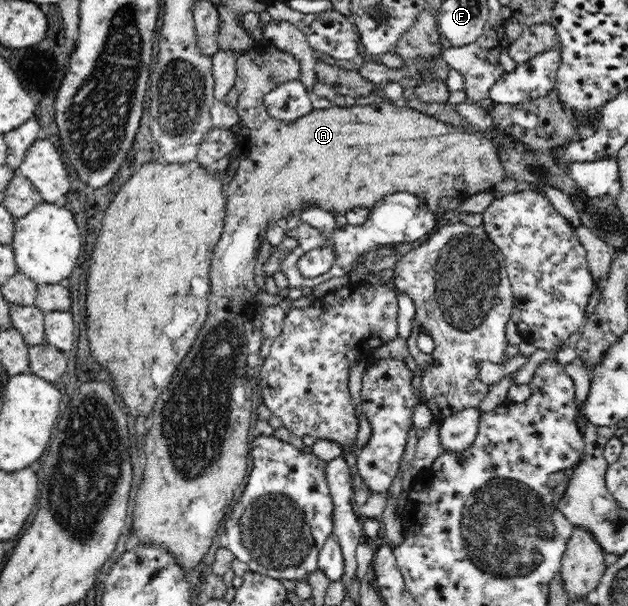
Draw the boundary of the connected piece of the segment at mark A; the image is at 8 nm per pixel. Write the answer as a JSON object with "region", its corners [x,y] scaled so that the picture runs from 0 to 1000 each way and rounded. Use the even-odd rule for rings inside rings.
{"region":[[[420,68],[417,71],[406,71],[401,74],[401,79],[387,86],[377,94],[377,109],[376,109],[376,130],[374,130],[374,147],[381,150],[381,165],[377,168],[376,183],[381,190],[382,201],[377,206],[376,216],[376,238],[374,238],[374,252],[373,259],[381,264],[381,274],[373,290],[368,294],[363,309],[358,314],[358,322],[361,325],[361,337],[358,337],[358,373],[355,373],[355,384],[352,394],[342,403],[341,417],[336,431],[334,442],[334,507],[333,518],[328,525],[328,530],[320,540],[320,548],[317,548],[317,561],[311,561],[304,581],[295,587],[291,601],[285,601],[282,614],[279,614],[279,624],[272,627],[269,640],[260,644],[260,650],[253,653],[250,667],[247,667],[247,677],[244,677],[244,700],[231,719],[231,752],[234,752],[234,769],[231,769],[231,782],[228,782],[228,795],[218,809],[218,822],[215,822],[215,835],[210,842],[210,875],[215,871],[215,878],[223,881],[220,884],[220,894],[228,896],[244,896],[250,899],[260,899],[260,904],[269,909],[269,914],[279,919],[280,927],[287,932],[293,944],[309,939],[312,934],[323,926],[323,917],[333,908],[339,888],[346,878],[346,868],[349,861],[360,855],[360,848],[368,838],[368,828],[371,825],[374,809],[377,802],[390,792],[393,785],[393,774],[396,774],[396,703],[400,703],[400,660],[393,657],[387,667],[381,667],[374,657],[371,657],[371,644],[387,634],[387,627],[349,627],[349,624],[390,624],[392,617],[400,616],[393,604],[393,556],[392,556],[392,533],[401,526],[408,518],[409,510],[409,485],[412,477],[406,467],[406,454],[409,452],[408,442],[412,439],[412,429],[409,427],[409,416],[412,416],[412,406],[419,396],[424,396],[424,380],[428,373],[428,366],[446,366],[452,368],[452,360],[460,360],[460,356],[476,355],[476,350],[490,340],[492,337],[505,337],[508,343],[525,350],[529,355],[533,353],[551,353],[553,347],[559,343],[584,343],[591,345],[604,330],[610,330],[616,322],[629,317],[653,317],[654,320],[666,323],[689,350],[699,343],[699,330],[702,327],[715,327],[715,323],[725,323],[732,328],[742,327],[747,322],[760,320],[761,317],[783,315],[785,305],[791,300],[798,300],[809,294],[806,289],[806,281],[796,266],[796,257],[793,251],[799,246],[801,239],[817,239],[830,236],[834,248],[861,248],[869,251],[877,251],[882,246],[890,243],[900,243],[906,236],[924,231],[928,228],[925,224],[925,215],[932,215],[930,226],[938,219],[943,219],[952,210],[957,195],[957,182],[954,182],[954,191],[944,198],[944,201],[935,201],[935,205],[927,205],[920,201],[920,191],[916,191],[911,186],[908,178],[896,177],[893,167],[890,167],[890,153],[887,153],[887,145],[884,145],[873,158],[866,162],[858,162],[854,165],[841,167],[839,170],[828,170],[823,173],[804,173],[804,172],[785,172],[787,175],[777,182],[782,196],[785,196],[785,208],[782,215],[764,215],[756,206],[747,211],[737,211],[736,208],[721,208],[720,205],[709,205],[704,198],[696,198],[689,191],[674,188],[664,180],[656,180],[654,177],[635,177],[634,173],[623,172],[613,165],[604,165],[599,172],[588,175],[559,175],[559,177],[537,177],[532,172],[519,180],[498,180],[495,185],[490,185],[486,191],[481,191],[478,196],[468,198],[467,201],[460,200],[446,200],[435,195],[427,185],[425,177],[420,175],[420,158],[438,149],[441,142],[446,142],[449,137],[457,134],[467,134],[476,130],[478,116],[481,111],[476,106],[476,101],[463,89],[447,83],[433,73]],[[820,185],[839,185],[839,188],[852,188],[852,210],[850,211],[836,211],[830,208],[826,201],[820,201],[817,188]]]}

